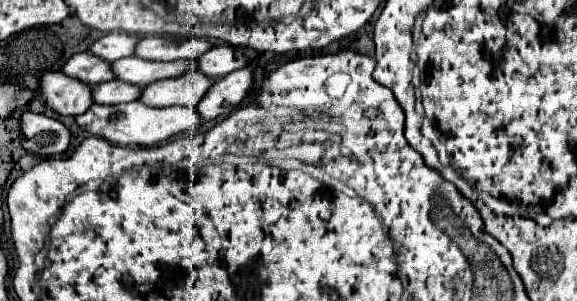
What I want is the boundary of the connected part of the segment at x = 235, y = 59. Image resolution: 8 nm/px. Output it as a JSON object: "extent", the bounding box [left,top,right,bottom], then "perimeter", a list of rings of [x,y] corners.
{"extent":[198,46,248,78],"perimeter":[[[214,46],[198,58],[200,72],[210,74],[212,78],[222,78],[234,70],[248,66],[248,56],[234,46]]]}

